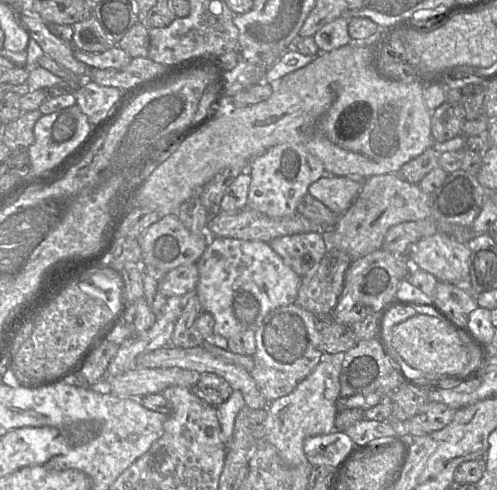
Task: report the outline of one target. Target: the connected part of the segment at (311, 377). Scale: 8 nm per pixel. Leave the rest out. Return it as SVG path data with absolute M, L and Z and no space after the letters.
M344 353L324 354L314 370L288 395L267 406L266 439L290 466L307 466L304 441L311 436L330 434L335 430L336 399L340 392L339 375Z

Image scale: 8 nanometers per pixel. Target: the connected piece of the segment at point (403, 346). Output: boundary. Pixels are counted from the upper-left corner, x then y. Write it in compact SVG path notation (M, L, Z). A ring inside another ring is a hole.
M414 315L396 326L391 335L391 348L385 343L401 372L408 378L443 378L461 372L468 364L468 352L462 340L438 316Z

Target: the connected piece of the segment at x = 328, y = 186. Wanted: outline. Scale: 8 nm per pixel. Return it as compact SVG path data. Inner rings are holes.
M325 175L308 187L308 193L334 214L344 214L361 191L362 182L346 176Z

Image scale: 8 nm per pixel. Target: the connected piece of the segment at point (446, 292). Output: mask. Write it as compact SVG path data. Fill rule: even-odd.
M443 281L437 282L434 302L444 315L466 331L469 316L478 307L475 295L464 285Z

